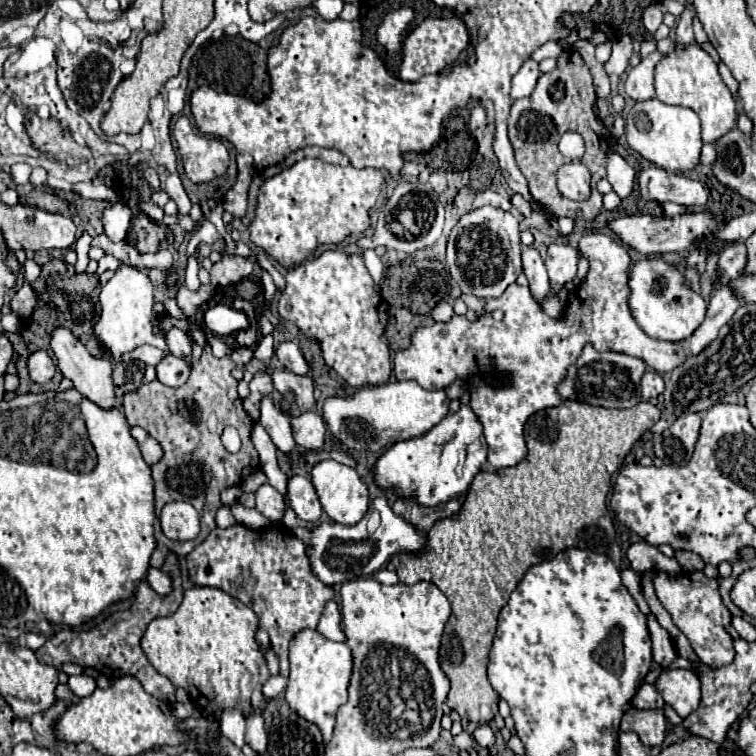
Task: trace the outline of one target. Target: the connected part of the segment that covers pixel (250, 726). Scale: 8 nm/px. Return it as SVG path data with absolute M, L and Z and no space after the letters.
M255 713L253 717L247 719L245 741L253 751L257 751L261 755L267 751L267 733L265 733L265 727L263 727L263 717L259 713Z

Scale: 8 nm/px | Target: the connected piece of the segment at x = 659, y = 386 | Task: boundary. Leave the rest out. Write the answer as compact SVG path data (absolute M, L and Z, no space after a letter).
M651 369L645 371L643 379L641 379L641 399L643 401L649 401L657 395L663 393L663 379L659 373L653 373Z

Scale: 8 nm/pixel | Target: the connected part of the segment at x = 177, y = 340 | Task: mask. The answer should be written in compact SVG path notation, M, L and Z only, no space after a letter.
M171 329L167 335L165 335L165 341L169 345L169 353L187 361L189 365L193 365L193 359L191 359L191 349L193 349L193 343L189 339L187 333L179 331L179 329Z

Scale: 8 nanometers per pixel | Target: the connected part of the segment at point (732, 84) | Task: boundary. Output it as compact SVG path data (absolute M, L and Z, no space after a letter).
M719 63L719 75L723 77L723 81L725 81L725 85L729 87L729 89L733 89L731 93L733 93L733 97L739 101L739 95L737 95L737 81L733 79L733 75L731 75L731 71L723 65L723 63Z

